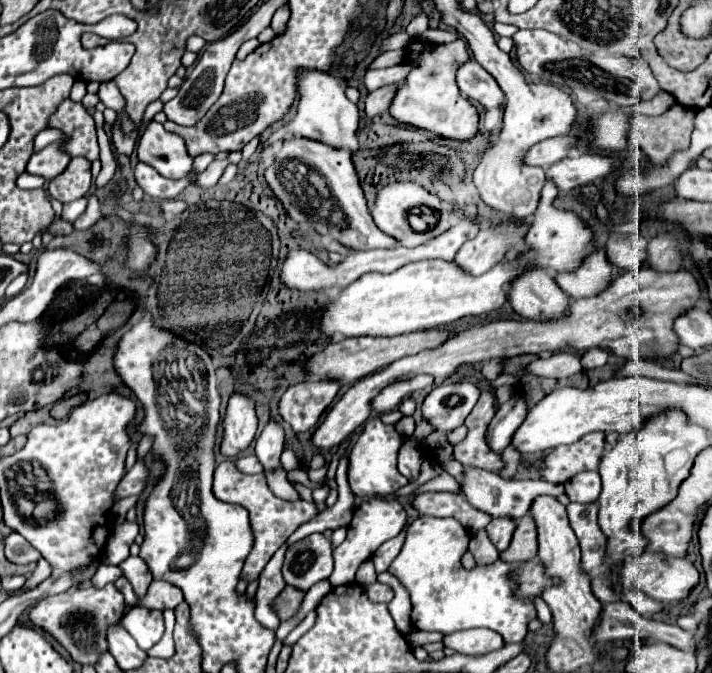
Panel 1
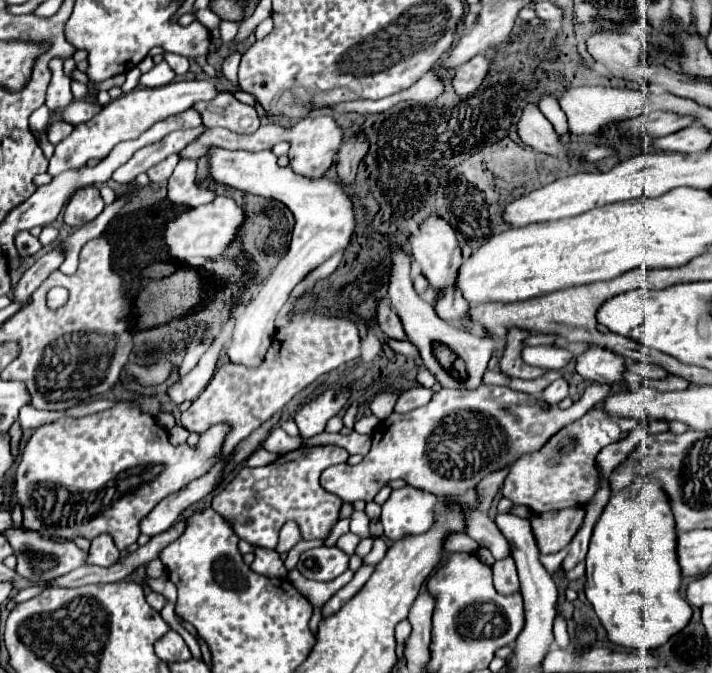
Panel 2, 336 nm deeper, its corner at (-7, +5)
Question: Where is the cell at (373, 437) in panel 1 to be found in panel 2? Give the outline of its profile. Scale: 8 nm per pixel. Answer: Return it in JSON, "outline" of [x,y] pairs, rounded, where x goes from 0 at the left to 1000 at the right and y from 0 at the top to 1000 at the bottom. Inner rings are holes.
{"outline":[[[833,569],[833,572],[824,572],[819,590],[808,596],[799,608],[785,608],[782,602],[768,602],[760,593],[751,593],[740,584],[721,581],[715,575],[673,572],[670,578],[619,578],[608,587],[608,593],[600,602],[586,605],[569,617],[552,614],[549,620],[535,626],[524,643],[524,664],[518,676],[513,676],[504,691],[482,688],[482,691],[468,691],[456,697],[451,706],[451,721],[490,747],[501,741],[524,744],[529,730],[544,715],[552,715],[552,712],[566,712],[569,718],[586,727],[611,733],[619,741],[647,738],[659,727],[667,727],[684,703],[721,688],[735,673],[749,673],[760,667],[760,661],[765,661],[765,655],[777,643],[782,643],[782,637],[791,637],[794,632],[819,620],[827,608],[833,608],[841,596],[847,596],[853,584],[858,584],[858,575]]]}

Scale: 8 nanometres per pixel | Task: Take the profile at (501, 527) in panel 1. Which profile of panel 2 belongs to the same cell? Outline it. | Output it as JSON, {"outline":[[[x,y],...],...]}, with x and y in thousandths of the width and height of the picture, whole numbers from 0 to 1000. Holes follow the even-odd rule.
{"outline":[[[718,828],[709,831],[709,834],[695,834],[695,840],[692,840],[692,869],[695,869],[698,881],[704,881],[704,884],[729,881],[726,845],[723,845]]]}

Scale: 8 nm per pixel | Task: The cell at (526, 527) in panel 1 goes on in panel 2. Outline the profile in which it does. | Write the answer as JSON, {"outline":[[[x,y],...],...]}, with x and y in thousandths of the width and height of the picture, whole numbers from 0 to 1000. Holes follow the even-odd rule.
{"outline":[[[810,753],[749,765],[743,774],[760,822],[768,825],[796,813],[808,798],[810,786],[819,780],[819,771],[822,771],[822,753]]]}

